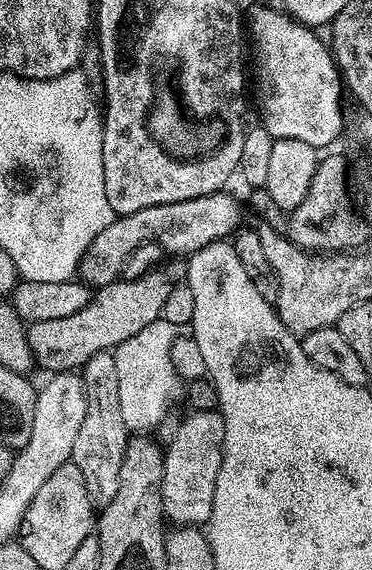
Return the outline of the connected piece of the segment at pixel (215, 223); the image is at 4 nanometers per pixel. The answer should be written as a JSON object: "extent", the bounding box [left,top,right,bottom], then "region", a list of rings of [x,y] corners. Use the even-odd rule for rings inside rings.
{"extent":[80,191,237,287],"region":[[[225,191],[212,193],[179,203],[147,207],[129,217],[118,216],[109,222],[109,226],[93,240],[91,247],[83,255],[80,280],[85,280],[92,287],[110,285],[124,274],[121,272],[132,259],[133,252],[140,245],[149,245],[152,241],[173,253],[194,255],[211,242],[224,238],[225,228],[237,217],[237,205],[227,194]]]}

